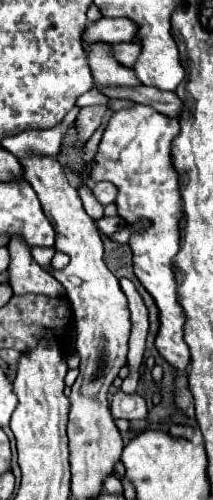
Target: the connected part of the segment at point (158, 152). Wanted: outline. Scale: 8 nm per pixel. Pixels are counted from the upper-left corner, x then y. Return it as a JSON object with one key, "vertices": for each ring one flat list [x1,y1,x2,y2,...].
{"vertices":[[136,105,130,109,120,109,114,111,108,127,104,131,104,137,100,141,98,153,96,153,96,167,92,173,94,181,112,181,118,187,118,197,116,197,116,205,118,205,118,215,122,215,126,219,126,223,134,223,138,219,150,219,152,225,150,229,146,229,144,233,138,233,136,237,130,237,130,249,134,253,134,273,138,277,138,281,144,285,144,289,154,297,158,309,160,309,160,331,156,337,156,347,160,351,160,355,172,363,178,369,178,379,176,379,176,405,184,411,184,413,192,413,186,411,194,401,192,401,192,393,186,389,186,367,190,363,190,351,186,347,184,341,184,311,178,303,178,295,176,295,176,271,174,271,174,257,180,251,180,221,184,217,182,211,182,195,180,195,180,183,178,183,178,171,172,163,172,141,178,137,180,131,180,121,166,117,150,107,144,105]]}

